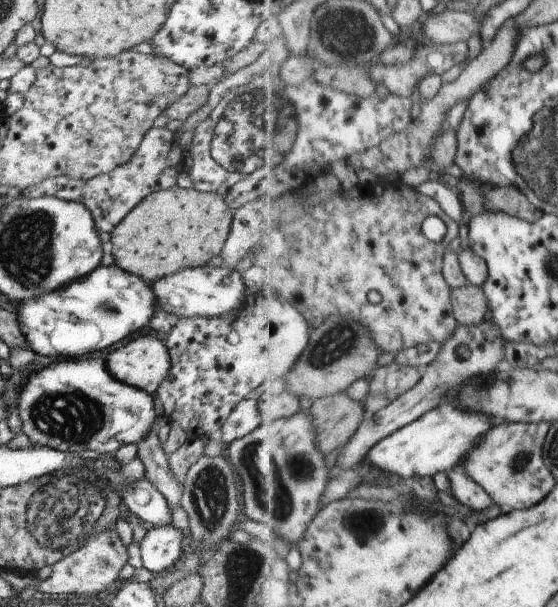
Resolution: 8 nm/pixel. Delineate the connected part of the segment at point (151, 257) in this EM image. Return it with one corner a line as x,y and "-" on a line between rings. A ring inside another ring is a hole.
176,185
169,190
149,194
135,206
112,231
107,248
118,268
151,284
185,268
208,265
213,256
222,252
233,216
220,195

